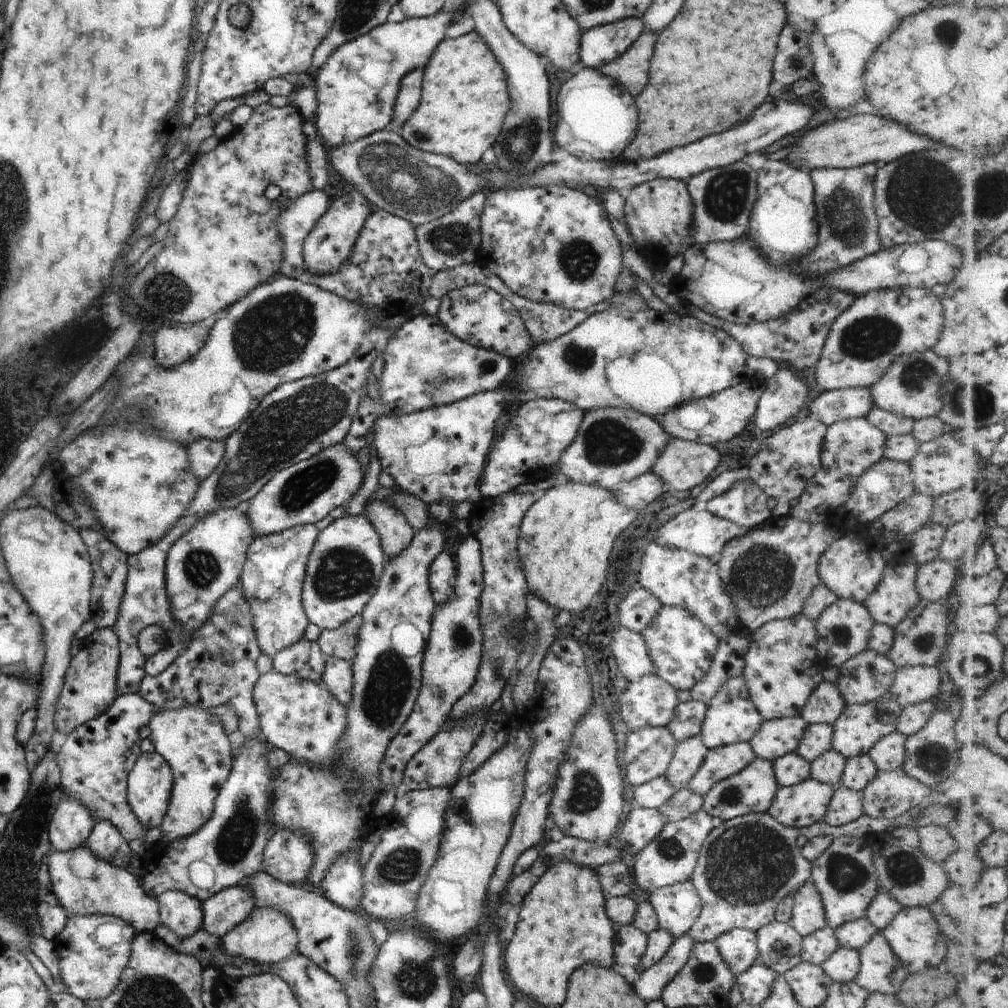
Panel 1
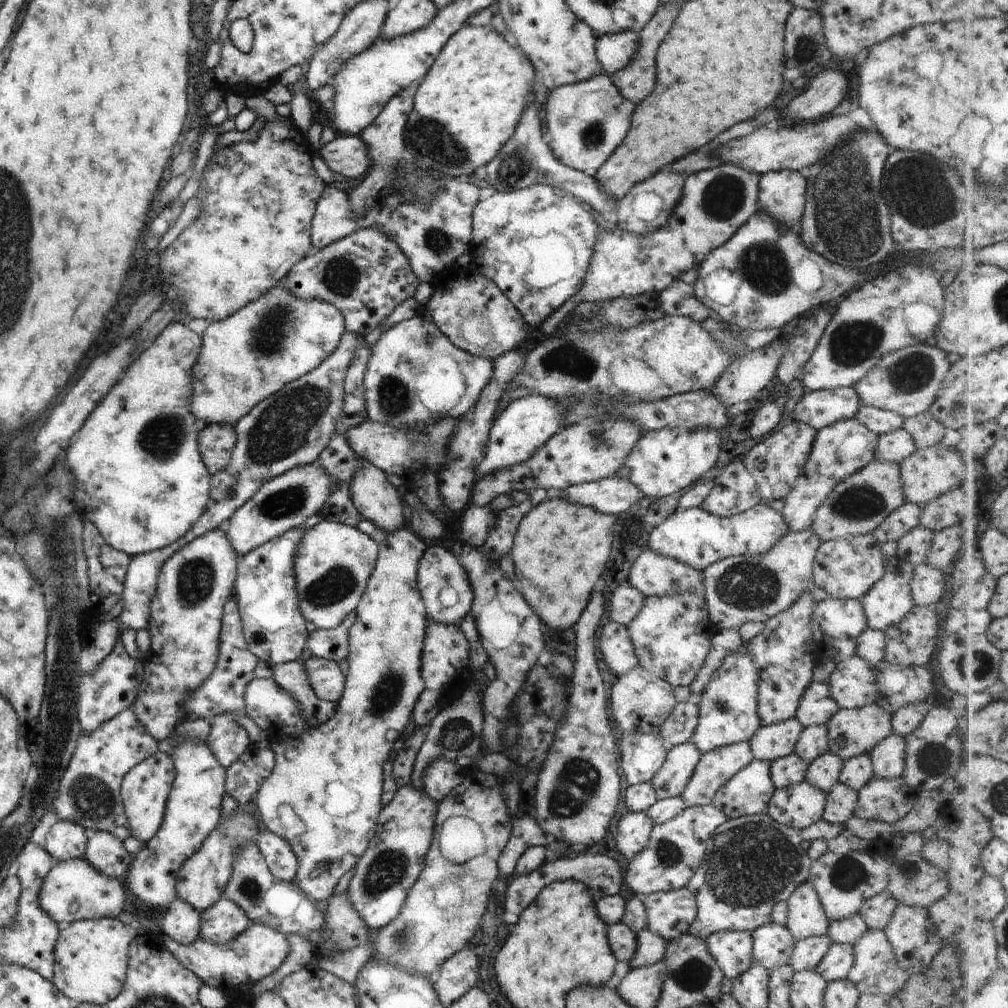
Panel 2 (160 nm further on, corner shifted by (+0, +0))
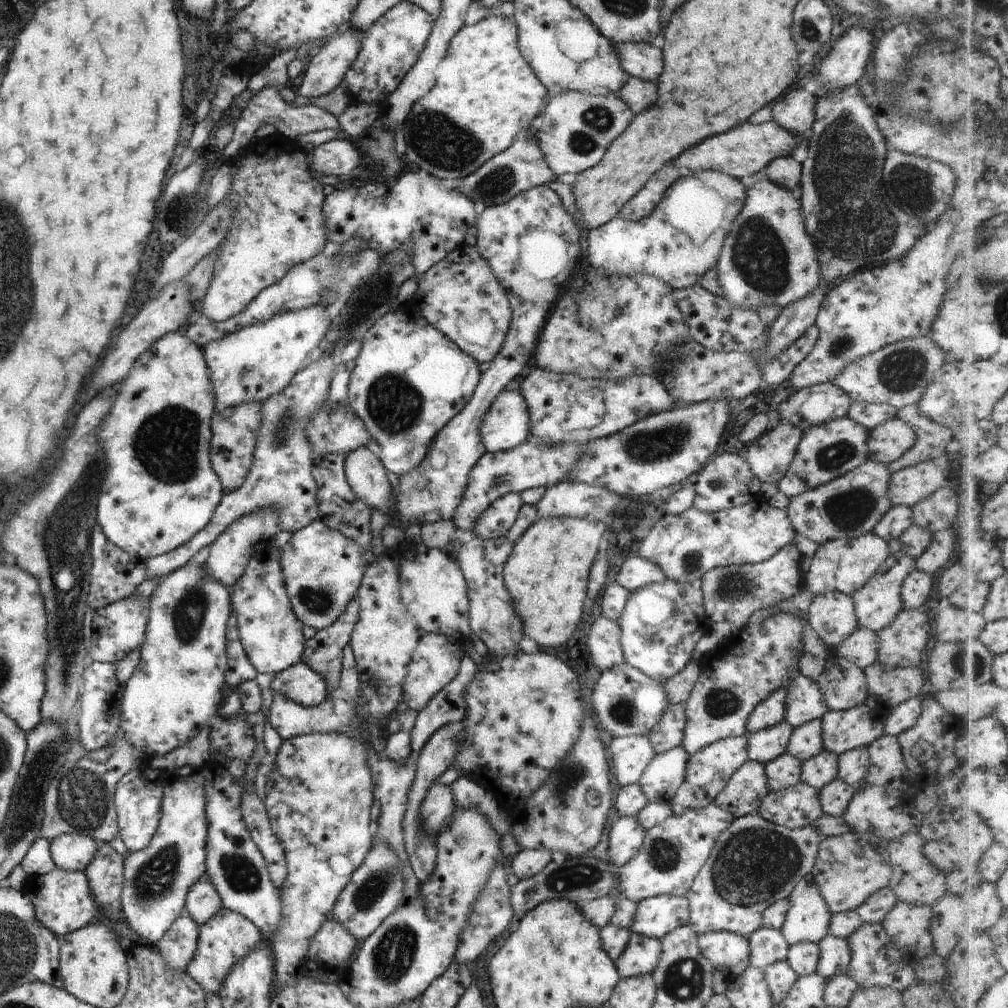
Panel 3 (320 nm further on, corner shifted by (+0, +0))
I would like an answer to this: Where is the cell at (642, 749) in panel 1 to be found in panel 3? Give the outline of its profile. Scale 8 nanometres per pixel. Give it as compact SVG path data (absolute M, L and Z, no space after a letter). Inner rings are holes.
M629 735L610 740L612 766L620 787L637 785L656 756L647 735Z

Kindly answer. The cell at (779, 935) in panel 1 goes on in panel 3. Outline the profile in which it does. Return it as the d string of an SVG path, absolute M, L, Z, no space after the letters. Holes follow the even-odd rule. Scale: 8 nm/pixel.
M761 927L745 937L749 942L750 965L760 971L777 962L786 961L789 945L780 929Z

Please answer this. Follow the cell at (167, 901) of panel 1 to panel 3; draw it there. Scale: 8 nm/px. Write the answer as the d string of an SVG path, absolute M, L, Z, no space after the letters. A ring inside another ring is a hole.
M183 911L156 944L156 950L166 958L170 970L186 972L188 962L197 950L199 926Z

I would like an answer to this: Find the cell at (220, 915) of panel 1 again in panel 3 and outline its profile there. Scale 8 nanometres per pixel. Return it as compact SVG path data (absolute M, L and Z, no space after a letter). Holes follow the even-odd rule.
M220 908L206 924L199 926L199 938L197 942L196 954L188 962L186 973L188 973L206 993L216 993L224 984L228 972L232 966L242 960L252 948L256 948L263 938L263 934L258 932L258 928L246 920L244 916L232 912L227 908Z

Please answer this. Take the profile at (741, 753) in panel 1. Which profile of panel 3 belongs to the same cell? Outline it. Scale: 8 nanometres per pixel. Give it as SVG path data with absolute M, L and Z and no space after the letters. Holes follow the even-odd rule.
M730 737L714 742L690 755L690 760L686 764L684 783L670 802L672 815L679 816L686 810L698 810L712 805L715 797L724 790L734 772L749 760L747 747L747 737Z

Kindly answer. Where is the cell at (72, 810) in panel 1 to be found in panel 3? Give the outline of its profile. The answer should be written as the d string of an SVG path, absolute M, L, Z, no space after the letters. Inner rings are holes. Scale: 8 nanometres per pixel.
M60 835L50 841L50 852L56 867L68 872L84 872L97 852L97 845L86 835Z

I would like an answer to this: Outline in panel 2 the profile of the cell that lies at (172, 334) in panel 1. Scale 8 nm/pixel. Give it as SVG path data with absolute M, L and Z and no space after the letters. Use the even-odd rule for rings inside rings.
M171 323L160 332L160 335L132 362L132 366L126 370L124 378L110 390L110 393L98 404L98 407L87 417L86 423L80 432L76 432L70 440L70 445L62 455L64 466L75 477L75 504L77 510L84 514L84 519L92 522L98 528L99 534L105 542L115 550L124 552L130 557L147 554L156 550L167 548L170 544L177 542L188 533L188 530L198 521L205 512L210 501L211 475L203 464L199 452L199 432L201 425L193 417L190 411L191 395L193 392L192 366L200 355L201 338L188 330L184 324Z

